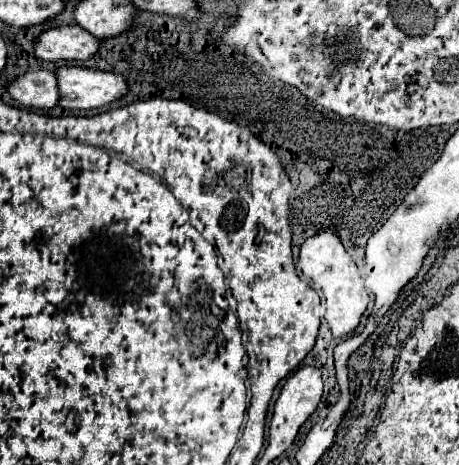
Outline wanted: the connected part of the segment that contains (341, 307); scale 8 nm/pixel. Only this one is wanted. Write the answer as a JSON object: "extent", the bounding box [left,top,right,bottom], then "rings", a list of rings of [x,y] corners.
{"extent":[298,233,368,337],"rings":[[[320,233],[306,239],[300,247],[298,267],[306,277],[310,277],[322,289],[326,297],[326,321],[330,323],[332,335],[342,337],[352,333],[358,327],[362,313],[368,307],[368,293],[364,289],[364,281],[360,277],[358,267],[354,265],[352,257],[346,253],[338,235]]]}

